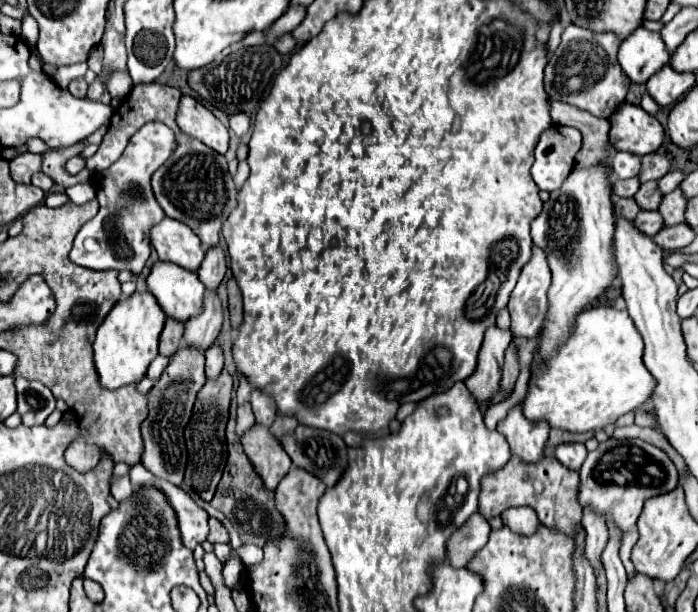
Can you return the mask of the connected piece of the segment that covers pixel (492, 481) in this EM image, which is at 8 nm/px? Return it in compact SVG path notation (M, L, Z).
M510 458L506 466L492 474L486 474L480 480L480 512L486 520L492 520L508 508L530 506L536 510L540 522L546 528L550 526L550 530L558 530L562 534L568 534L570 538L576 538L578 528L582 524L582 510L576 506L576 502L572 502L572 498L576 498L578 482L578 472L560 466L560 462L556 460L542 458L532 466L524 466L524 462L520 462L518 458Z

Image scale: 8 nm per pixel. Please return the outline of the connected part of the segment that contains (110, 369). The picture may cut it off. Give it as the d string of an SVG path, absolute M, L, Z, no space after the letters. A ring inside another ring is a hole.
M134 292L130 298L122 298L110 310L94 340L94 364L102 388L116 390L128 384L138 384L146 376L150 362L158 356L158 336L164 320L166 314L150 292Z

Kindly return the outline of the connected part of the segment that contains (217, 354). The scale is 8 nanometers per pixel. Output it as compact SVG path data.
M212 346L212 350L208 350L206 354L206 378L208 380L214 380L220 376L222 372L222 366L224 366L224 356L222 356L222 350L220 346Z

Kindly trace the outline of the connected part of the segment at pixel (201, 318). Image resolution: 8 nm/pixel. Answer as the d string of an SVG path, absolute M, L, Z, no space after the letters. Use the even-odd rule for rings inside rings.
M216 292L206 294L204 310L198 316L192 316L184 322L184 344L206 352L214 342L222 328L222 304Z

